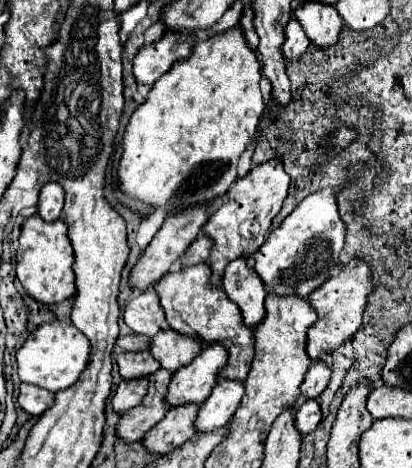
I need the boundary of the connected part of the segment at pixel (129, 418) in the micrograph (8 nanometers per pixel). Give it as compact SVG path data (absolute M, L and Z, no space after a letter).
M160 368L150 376L152 392L142 400L140 406L128 410L116 426L118 436L122 440L126 442L142 440L144 434L166 416L166 412L170 410L170 404L166 404L166 388L170 380L172 380L172 374L164 368Z

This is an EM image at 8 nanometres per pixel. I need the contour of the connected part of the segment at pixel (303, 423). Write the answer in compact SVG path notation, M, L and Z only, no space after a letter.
M304 400L300 404L300 408L296 410L296 428L302 434L308 434L308 432L312 432L318 426L320 418L322 418L320 404L316 400Z

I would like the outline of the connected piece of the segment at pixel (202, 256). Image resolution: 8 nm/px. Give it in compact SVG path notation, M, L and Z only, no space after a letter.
M200 234L192 244L190 248L186 250L186 258L184 258L184 266L192 266L192 264L200 264L200 262L206 262L208 256L210 256L210 250L212 250L212 240L210 236L206 234Z

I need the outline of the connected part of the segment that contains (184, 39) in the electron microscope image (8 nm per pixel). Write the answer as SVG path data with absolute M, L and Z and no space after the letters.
M164 34L158 42L142 46L134 58L134 76L138 84L154 84L170 66L192 52L188 34Z

